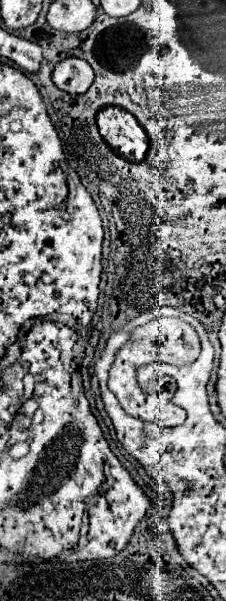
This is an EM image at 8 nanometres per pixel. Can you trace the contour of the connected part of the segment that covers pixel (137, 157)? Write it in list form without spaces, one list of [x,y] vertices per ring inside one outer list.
[[[106,107],[96,115],[100,135],[108,147],[130,163],[140,163],[148,153],[148,135],[136,117],[120,107]]]

